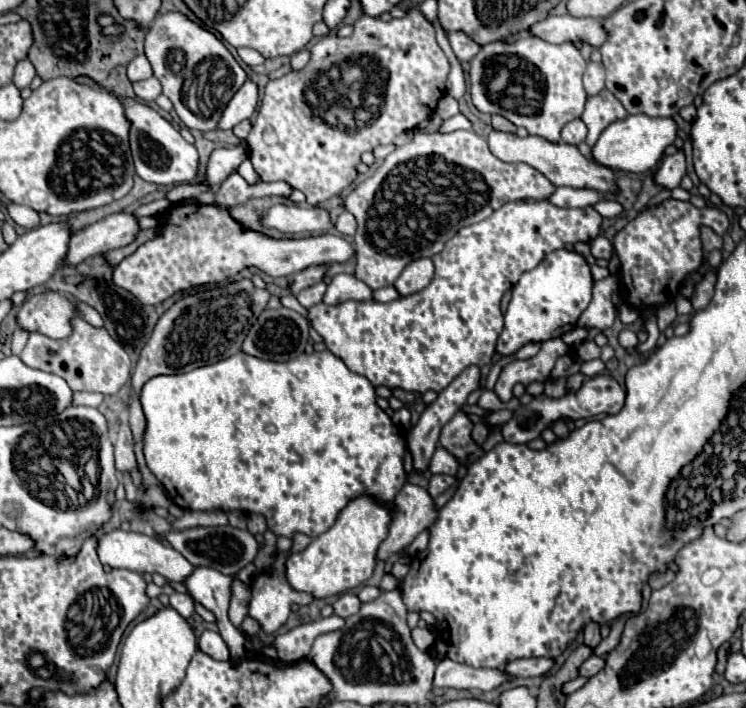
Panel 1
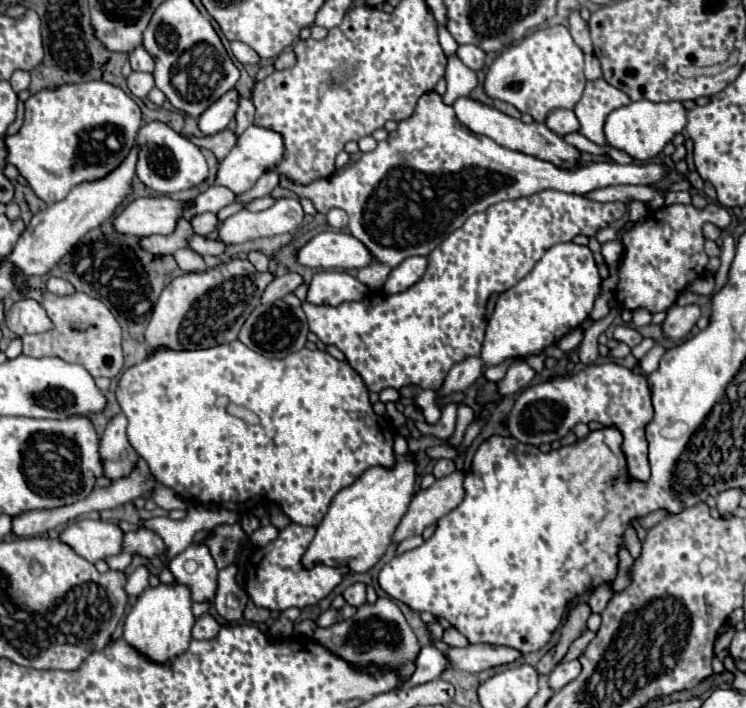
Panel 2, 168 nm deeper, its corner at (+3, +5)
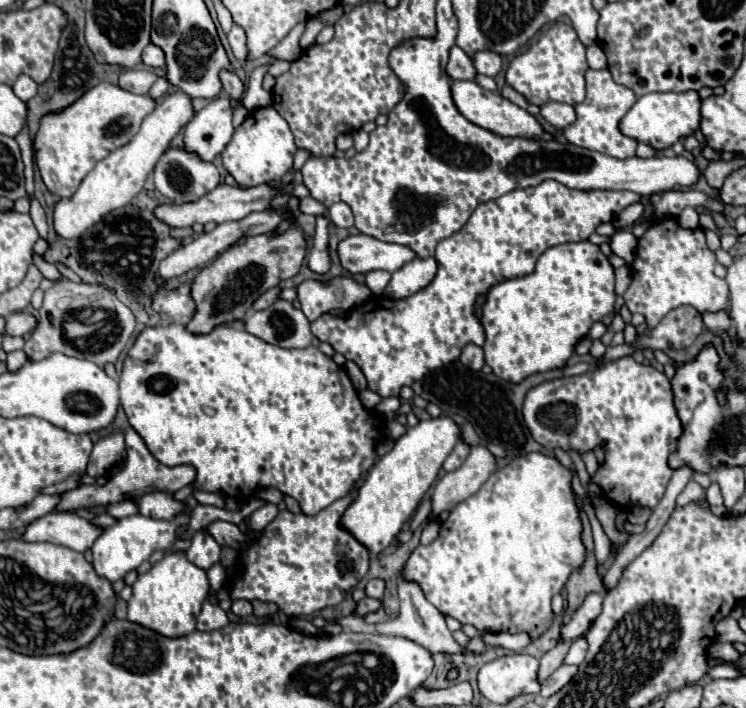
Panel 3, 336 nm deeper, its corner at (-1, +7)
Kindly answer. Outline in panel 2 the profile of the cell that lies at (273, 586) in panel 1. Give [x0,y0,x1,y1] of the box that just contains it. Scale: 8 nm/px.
[246,524,348,612]

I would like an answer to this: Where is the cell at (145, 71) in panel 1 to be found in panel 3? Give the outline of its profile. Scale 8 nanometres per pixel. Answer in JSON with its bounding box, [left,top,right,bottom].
[142,44,166,68]

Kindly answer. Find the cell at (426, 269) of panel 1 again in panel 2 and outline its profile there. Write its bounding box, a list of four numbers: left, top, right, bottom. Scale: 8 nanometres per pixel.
[384,256,428,294]

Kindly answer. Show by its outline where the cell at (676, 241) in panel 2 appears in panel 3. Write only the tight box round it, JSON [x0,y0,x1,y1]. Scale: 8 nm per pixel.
[624,218,730,330]

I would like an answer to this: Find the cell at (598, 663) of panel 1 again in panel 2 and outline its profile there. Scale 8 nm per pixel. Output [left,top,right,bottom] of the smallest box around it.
[548,660,582,690]

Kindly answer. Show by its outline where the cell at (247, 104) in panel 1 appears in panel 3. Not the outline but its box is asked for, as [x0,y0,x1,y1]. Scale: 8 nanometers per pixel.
[184,96,234,162]

